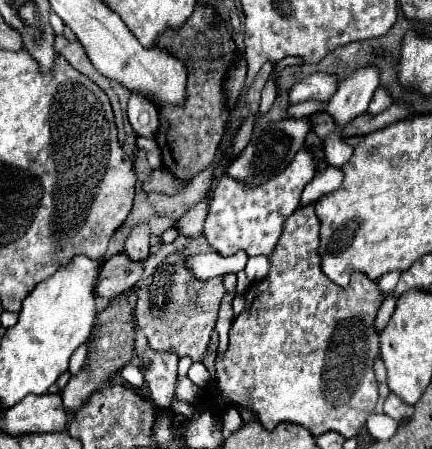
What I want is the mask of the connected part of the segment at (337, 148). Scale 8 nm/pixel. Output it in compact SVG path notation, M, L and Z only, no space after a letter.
M335 132L331 140L327 140L327 148L325 148L327 164L341 168L343 164L347 164L347 160L351 160L351 156L353 156L353 148L343 142L339 132Z

